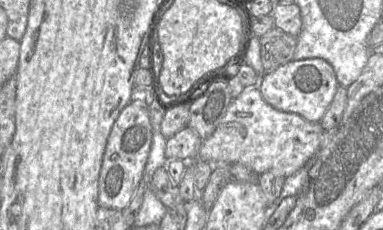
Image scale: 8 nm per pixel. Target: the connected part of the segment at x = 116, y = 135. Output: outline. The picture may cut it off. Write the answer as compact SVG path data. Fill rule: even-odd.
M130 101L113 123L106 141L98 179L98 205L122 210L139 185L152 144L152 126L148 106L143 101Z

